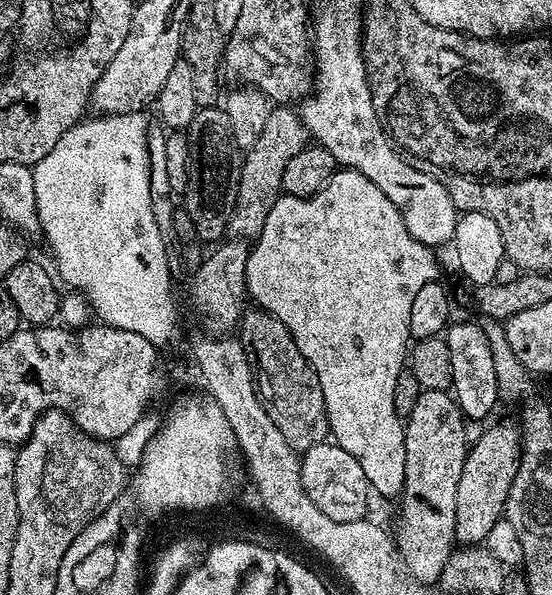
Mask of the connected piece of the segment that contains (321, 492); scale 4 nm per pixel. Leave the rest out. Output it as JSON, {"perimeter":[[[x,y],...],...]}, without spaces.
{"perimeter":[[[322,443],[304,450],[301,462],[301,482],[307,495],[327,515],[327,519],[335,519],[339,523],[366,520],[369,509],[371,490],[367,475],[363,475],[363,467],[355,463],[352,455],[347,455],[343,447],[336,443]]]}

